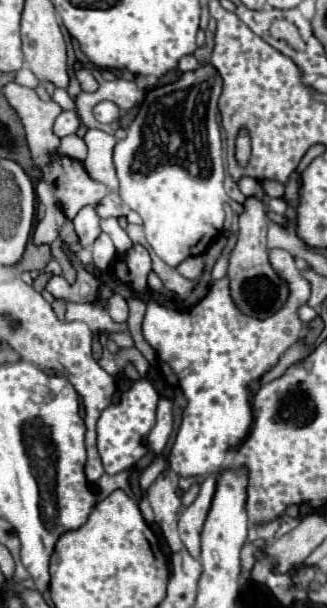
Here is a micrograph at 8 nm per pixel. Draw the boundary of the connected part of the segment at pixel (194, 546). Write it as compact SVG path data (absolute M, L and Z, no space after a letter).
M218 473L208 475L208 477L204 479L204 483L202 483L202 487L200 487L200 495L196 497L196 501L194 501L190 507L186 507L186 509L182 511L182 515L180 515L180 519L178 519L180 539L182 539L184 547L188 549L188 553L190 553L192 557L196 557L196 559L200 557L200 533L202 533L202 525L204 525L204 521L206 521L206 517L208 517L208 511L210 511L210 505L212 505L212 497L214 497L214 493L216 493L216 477L218 477Z

